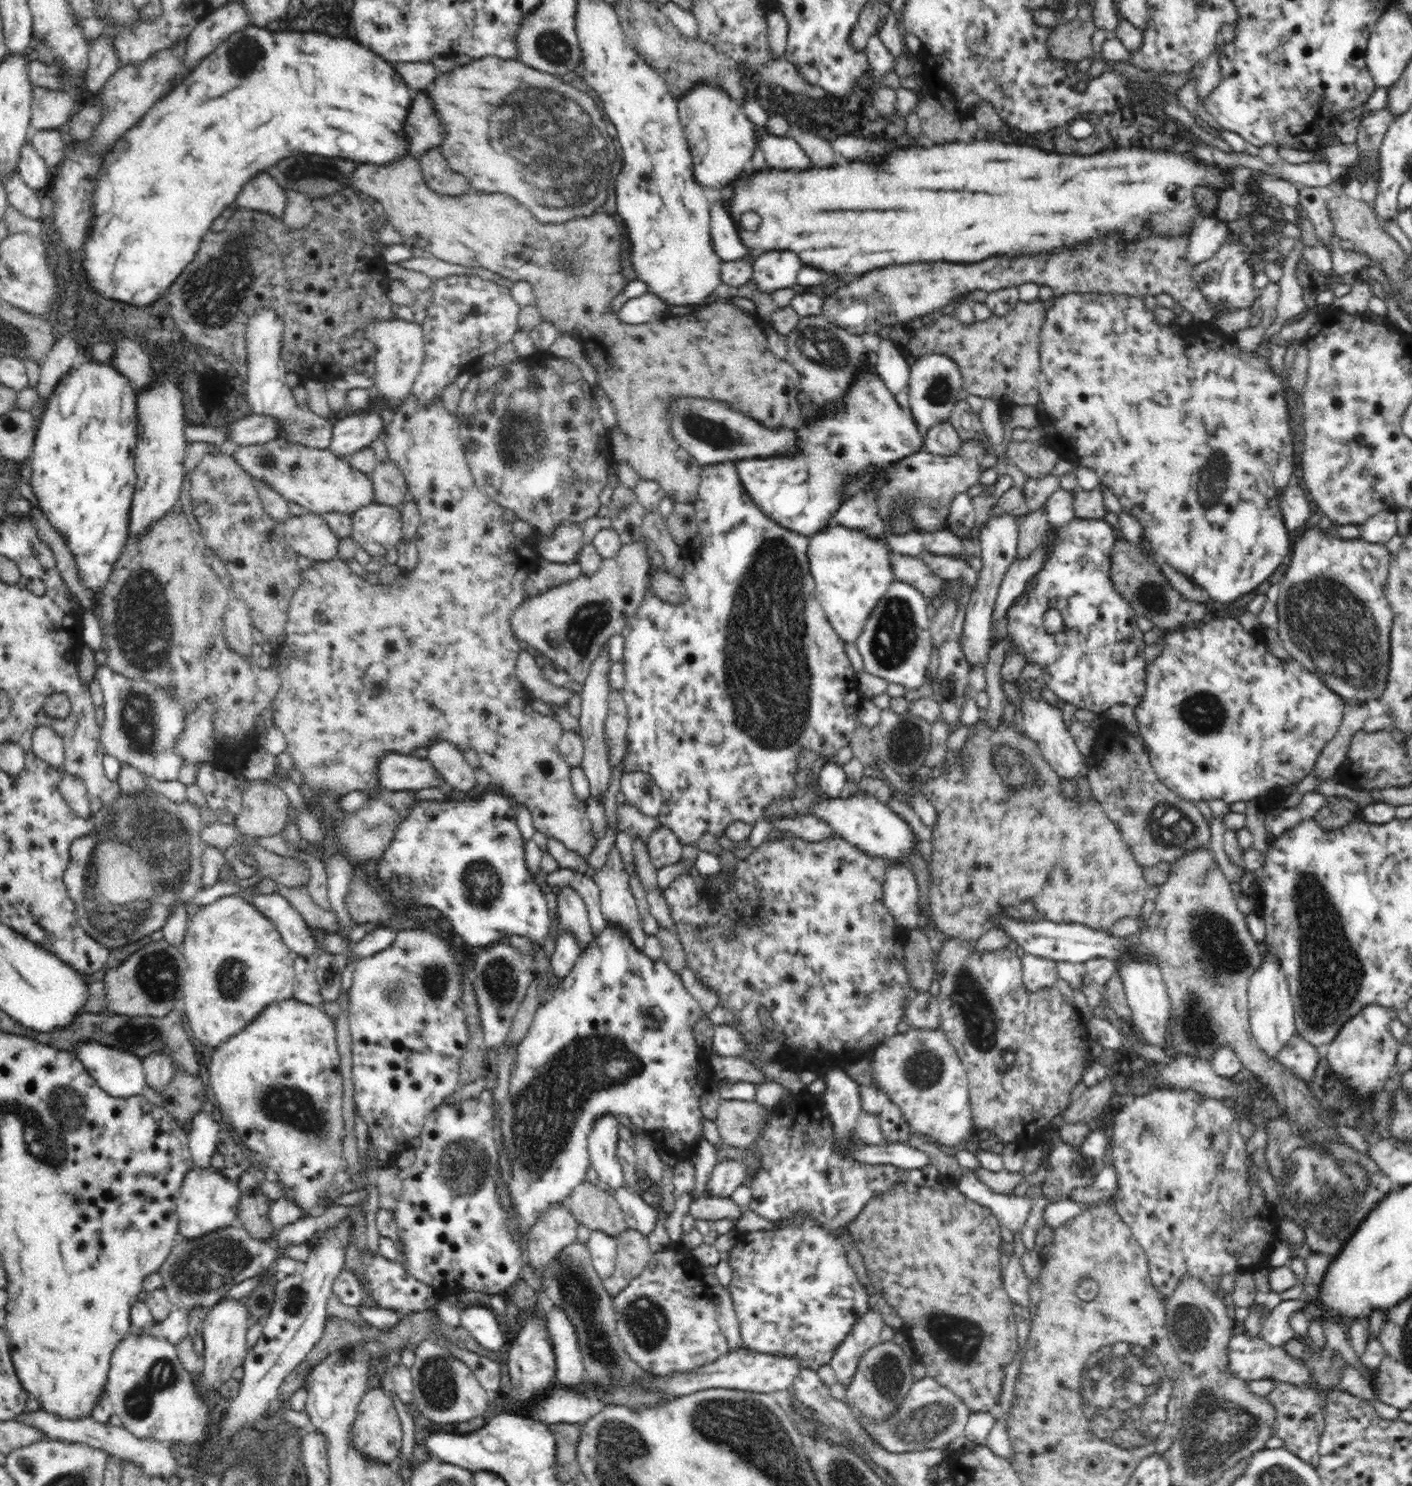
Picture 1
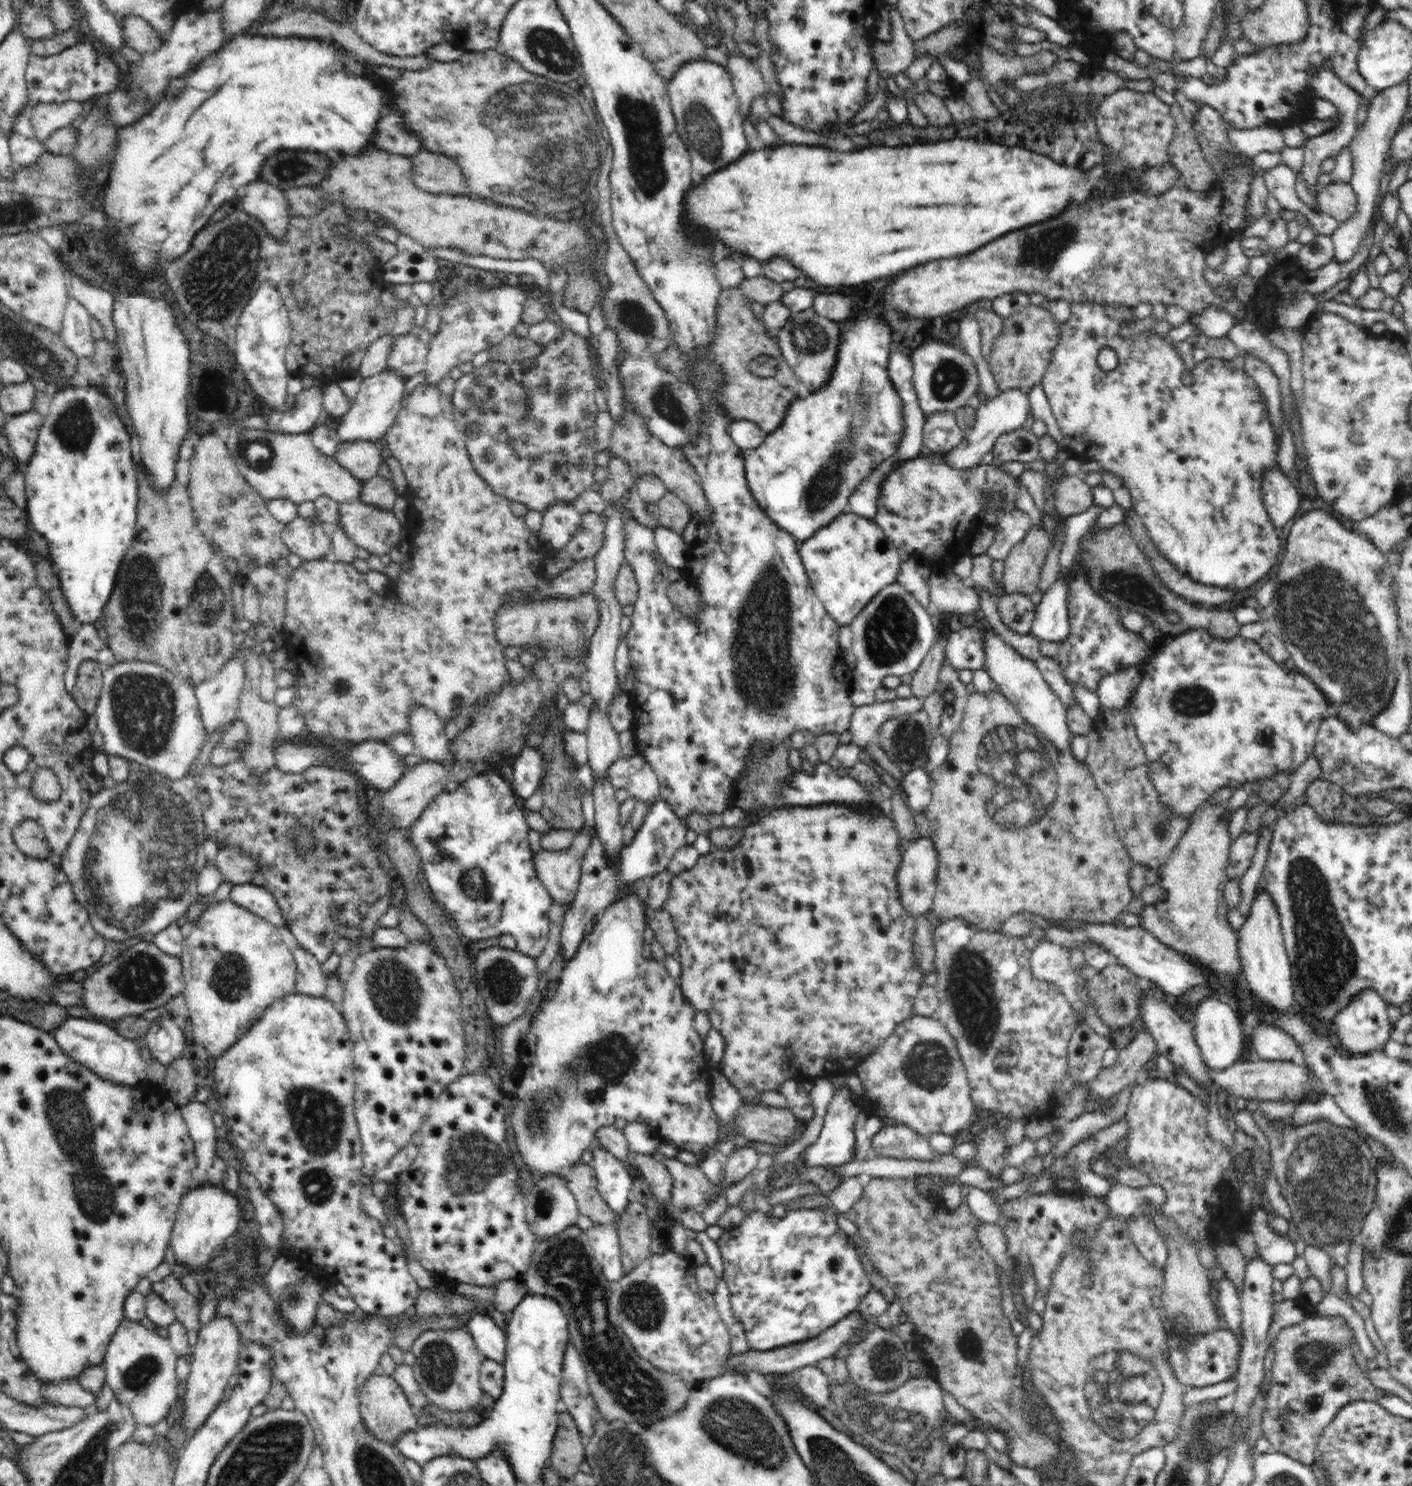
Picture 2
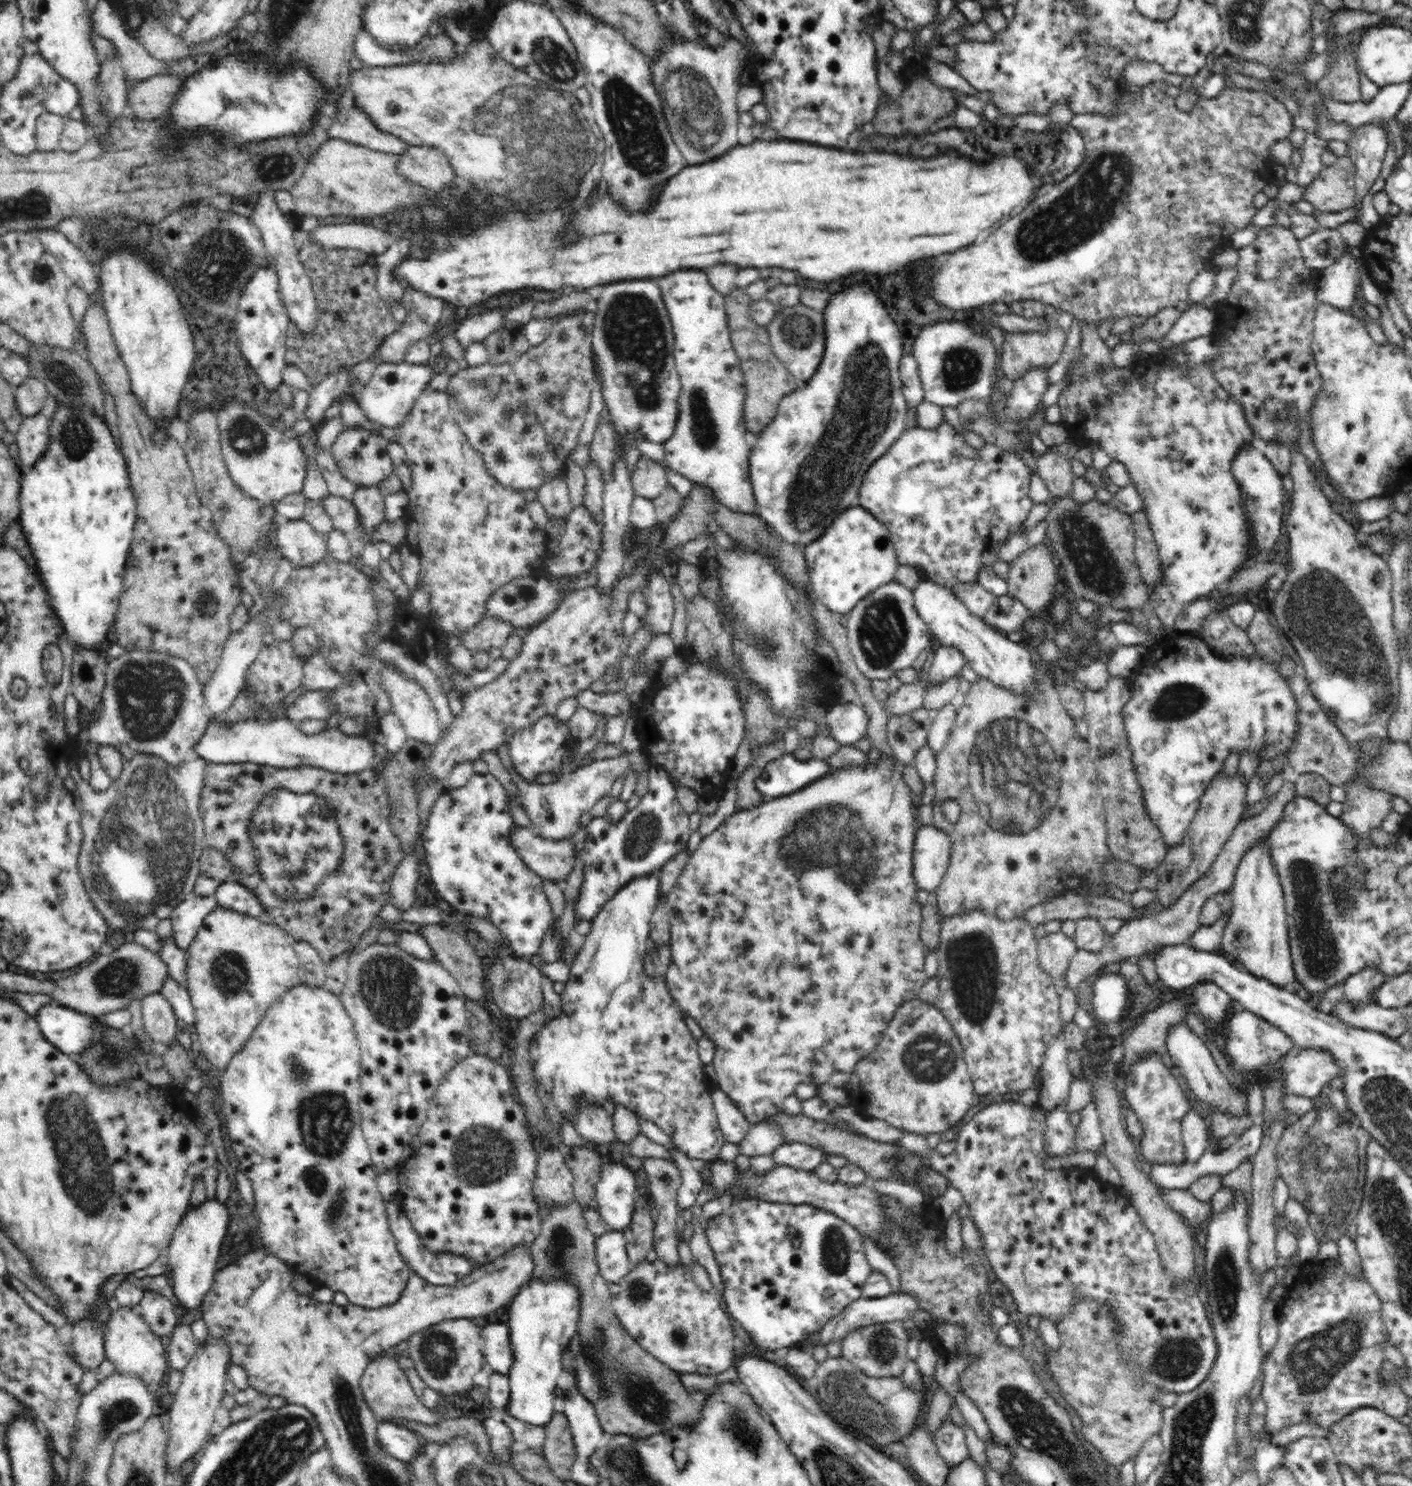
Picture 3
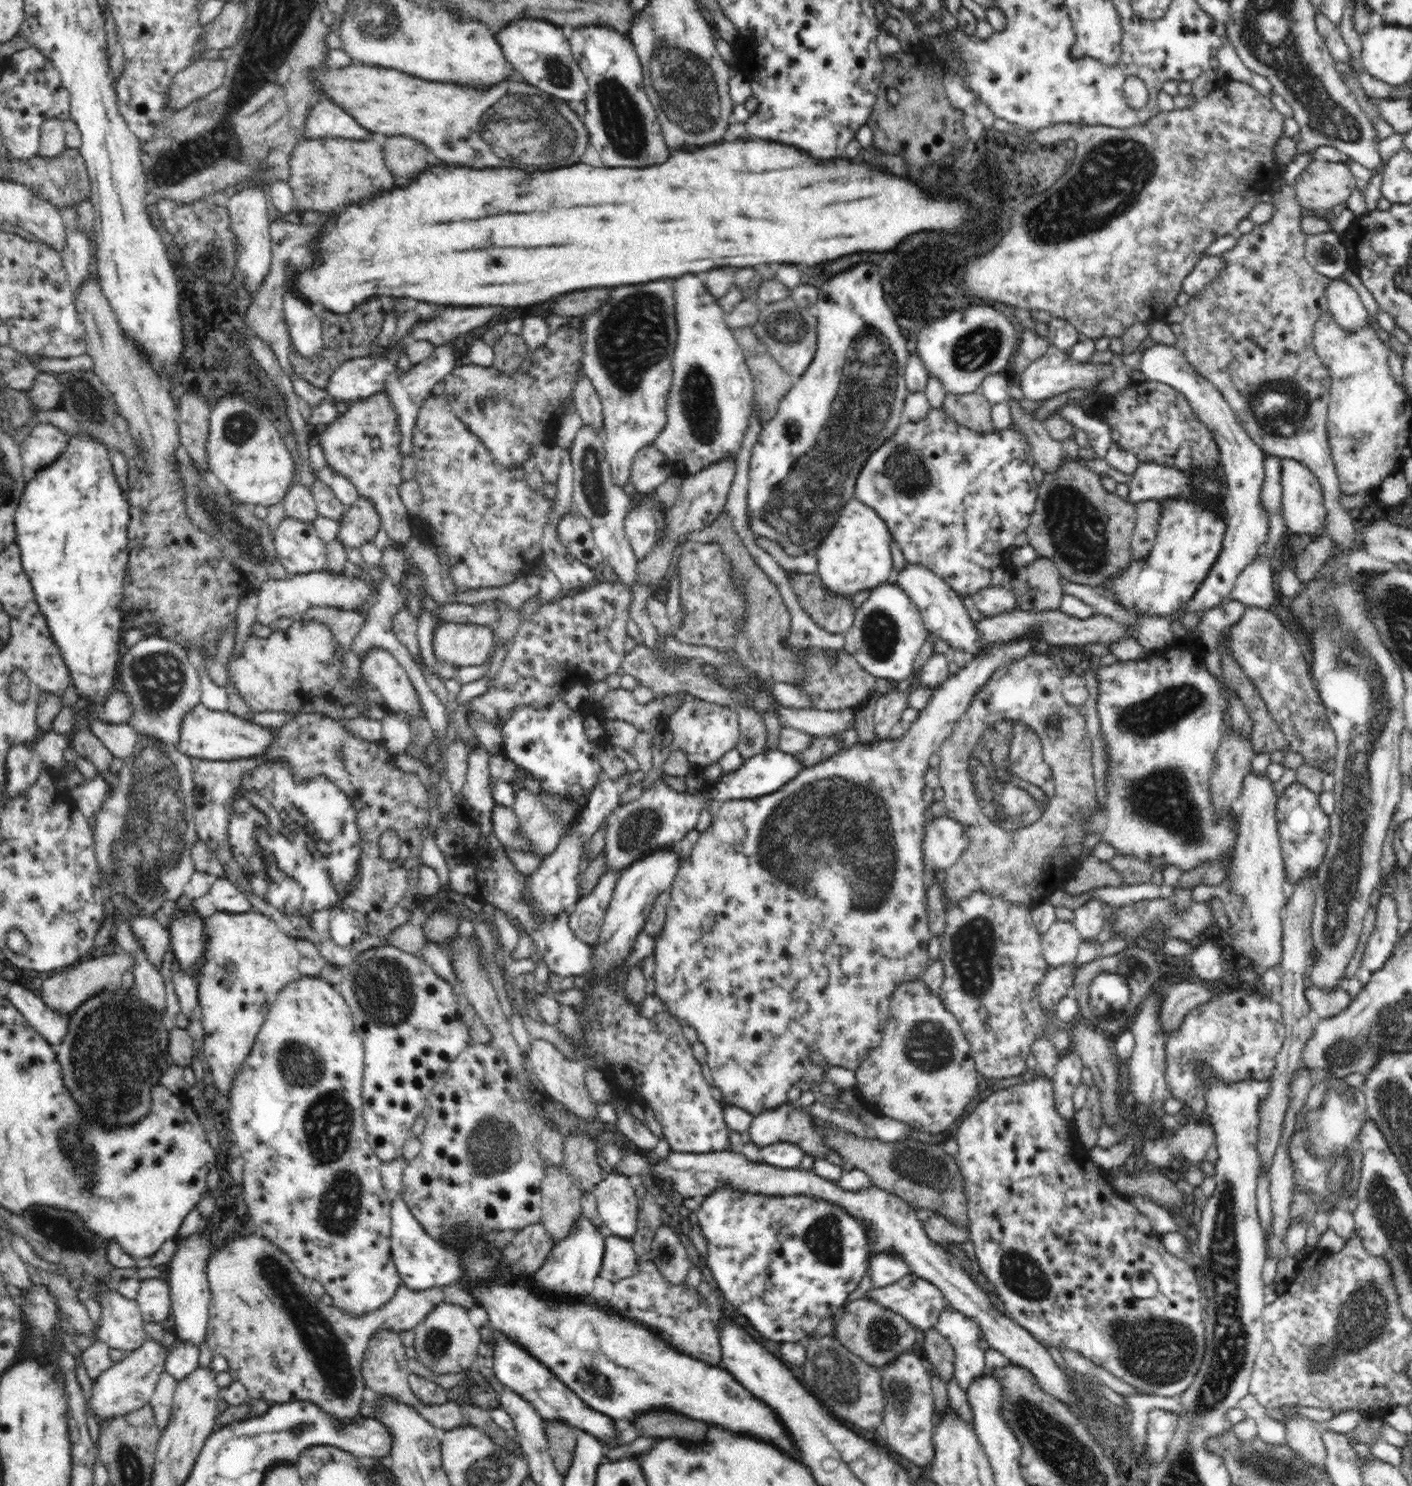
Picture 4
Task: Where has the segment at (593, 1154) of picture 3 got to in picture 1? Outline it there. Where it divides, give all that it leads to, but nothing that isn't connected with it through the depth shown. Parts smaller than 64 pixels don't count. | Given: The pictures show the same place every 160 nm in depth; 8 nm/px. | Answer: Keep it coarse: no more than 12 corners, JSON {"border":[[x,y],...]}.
{"border":[[584,1180],[564,1202],[579,1224],[618,1237],[614,1194]]}

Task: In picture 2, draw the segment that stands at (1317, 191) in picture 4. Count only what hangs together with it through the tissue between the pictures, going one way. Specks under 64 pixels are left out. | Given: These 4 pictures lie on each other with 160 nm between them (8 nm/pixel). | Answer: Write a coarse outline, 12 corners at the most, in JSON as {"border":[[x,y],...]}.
{"border":[[1323,182],[1317,204],[1339,223],[1356,212],[1351,183]]}

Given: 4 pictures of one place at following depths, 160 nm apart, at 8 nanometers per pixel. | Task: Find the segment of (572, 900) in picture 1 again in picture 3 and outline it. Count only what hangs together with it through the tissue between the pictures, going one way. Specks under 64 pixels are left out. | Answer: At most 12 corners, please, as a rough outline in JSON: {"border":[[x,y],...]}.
{"border":[[515,825],[510,841],[531,872],[555,885],[579,858],[570,838]]}

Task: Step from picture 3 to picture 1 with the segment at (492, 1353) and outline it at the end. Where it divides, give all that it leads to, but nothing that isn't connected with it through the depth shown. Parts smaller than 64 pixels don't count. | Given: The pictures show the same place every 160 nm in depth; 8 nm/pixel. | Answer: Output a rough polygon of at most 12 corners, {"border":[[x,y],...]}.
{"border":[[464,1305],[461,1326],[495,1354],[506,1347],[496,1314]]}

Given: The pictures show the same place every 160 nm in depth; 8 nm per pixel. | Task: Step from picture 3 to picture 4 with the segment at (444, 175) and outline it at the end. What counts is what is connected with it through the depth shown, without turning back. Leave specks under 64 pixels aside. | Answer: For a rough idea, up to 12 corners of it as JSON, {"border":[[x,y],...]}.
{"border":[[388,136],[386,166],[414,180],[432,162],[423,142]]}

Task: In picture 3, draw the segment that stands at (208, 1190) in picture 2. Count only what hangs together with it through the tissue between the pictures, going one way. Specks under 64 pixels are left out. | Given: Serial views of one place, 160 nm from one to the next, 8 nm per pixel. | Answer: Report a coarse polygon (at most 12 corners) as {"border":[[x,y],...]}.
{"border":[[216,1198],[184,1213],[166,1247],[184,1312],[200,1315],[230,1212]]}

